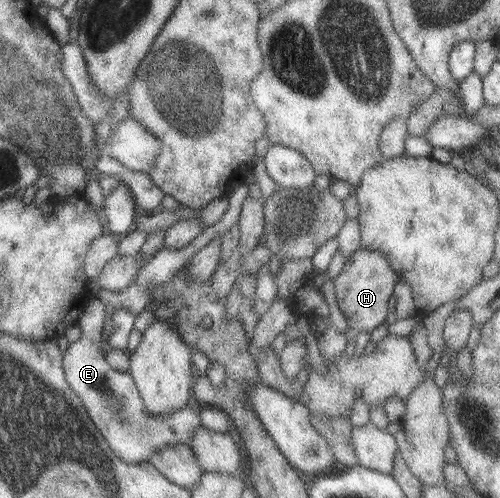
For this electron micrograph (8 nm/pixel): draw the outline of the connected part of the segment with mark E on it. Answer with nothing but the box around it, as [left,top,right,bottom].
[62,299,200,465]

